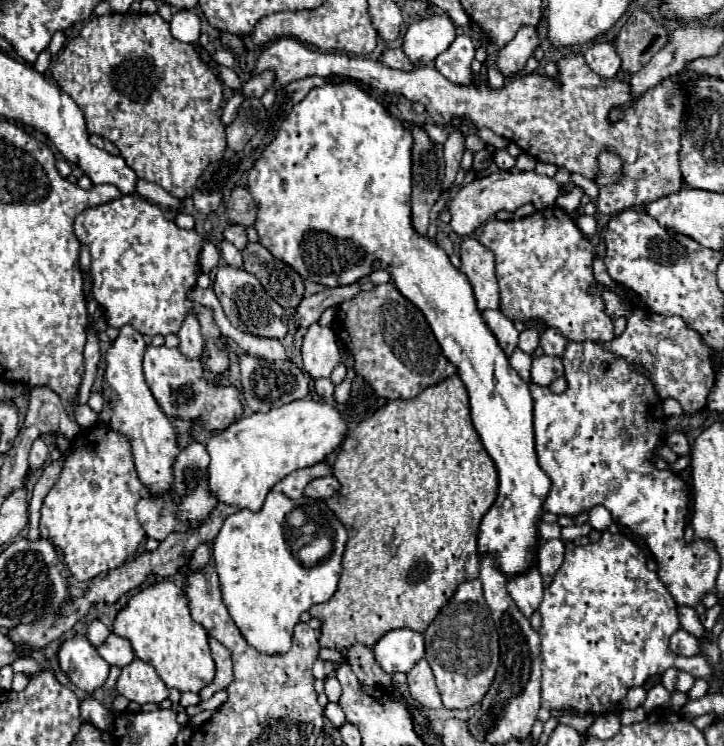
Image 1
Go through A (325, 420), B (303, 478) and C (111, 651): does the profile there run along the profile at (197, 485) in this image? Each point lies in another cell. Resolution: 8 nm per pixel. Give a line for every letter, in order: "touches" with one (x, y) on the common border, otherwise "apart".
A: touches (207, 474)
B: apart
C: apart

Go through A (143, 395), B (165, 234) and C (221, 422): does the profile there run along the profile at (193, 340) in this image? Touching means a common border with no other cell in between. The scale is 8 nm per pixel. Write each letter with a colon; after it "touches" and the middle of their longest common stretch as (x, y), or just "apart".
A: apart
B: touches (199, 324)
C: touches (185, 355)

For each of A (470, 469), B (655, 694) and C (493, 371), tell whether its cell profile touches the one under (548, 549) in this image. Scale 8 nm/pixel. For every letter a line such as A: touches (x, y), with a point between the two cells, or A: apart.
A: apart
B: apart
C: touches (537, 555)

